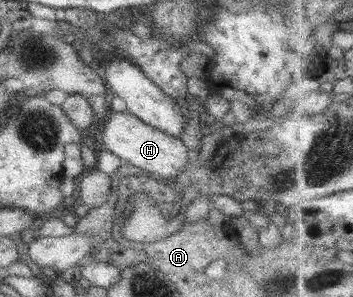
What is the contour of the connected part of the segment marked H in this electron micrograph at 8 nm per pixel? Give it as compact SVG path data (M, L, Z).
M107 111L105 118L101 134L104 149L119 157L123 164L135 166L137 172L148 174L151 177L174 178L191 158L189 151L179 138L163 130L157 130L125 111Z

